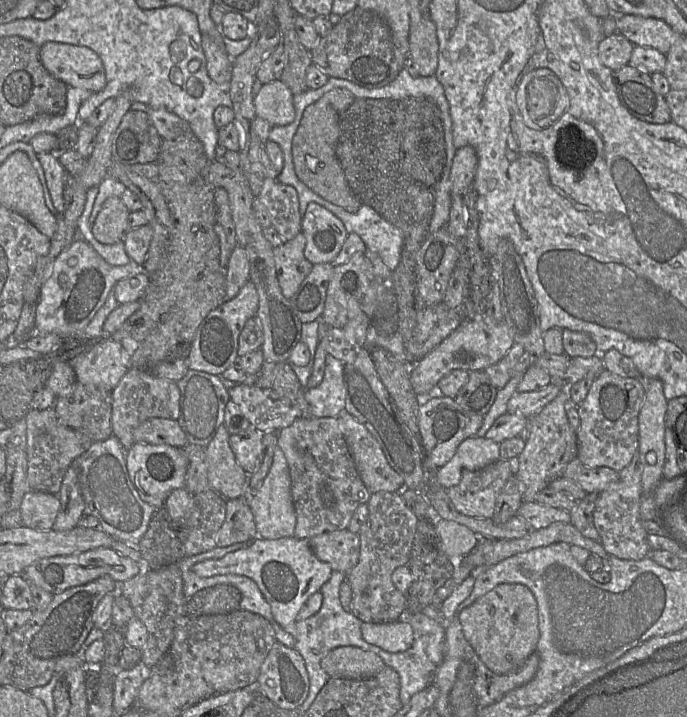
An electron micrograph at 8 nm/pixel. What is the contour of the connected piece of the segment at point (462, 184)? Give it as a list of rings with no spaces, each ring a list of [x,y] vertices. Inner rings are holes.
[[[467,145],[457,149],[450,169],[452,199],[463,197],[472,186],[477,166],[478,157],[472,146]]]

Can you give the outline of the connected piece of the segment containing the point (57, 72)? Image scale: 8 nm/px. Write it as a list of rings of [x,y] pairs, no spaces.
[[[47,42],[40,47],[40,60],[52,76],[68,87],[99,92],[106,85],[103,62],[88,47]]]

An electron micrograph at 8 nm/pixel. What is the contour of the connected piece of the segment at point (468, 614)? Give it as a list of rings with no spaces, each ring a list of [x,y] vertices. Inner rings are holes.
[[[504,583],[476,600],[460,614],[466,640],[496,674],[517,670],[535,652],[540,637],[538,604],[531,590],[517,583]]]

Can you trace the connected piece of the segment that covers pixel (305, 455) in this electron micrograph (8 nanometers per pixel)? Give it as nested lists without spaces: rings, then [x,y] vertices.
[[[300,417],[278,431],[278,447],[283,451],[290,471],[291,495],[296,514],[294,537],[309,540],[323,533],[348,529],[356,509],[369,502],[371,493],[356,469],[338,418]]]

